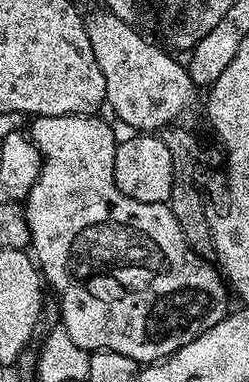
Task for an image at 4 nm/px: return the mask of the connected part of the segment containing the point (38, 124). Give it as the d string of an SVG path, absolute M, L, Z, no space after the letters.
M98 114L40 116L29 121L31 124L30 128L28 127L28 135L34 141L34 145L42 152L42 169L36 182L30 188L29 196L24 201L24 215L26 225L30 227L32 252L36 257L36 264L41 275L47 285L54 284L55 290L62 295L58 300L58 308L62 311L61 327L68 334L68 338L72 338L72 342L79 344L87 354L115 352L116 354L124 354L128 358L138 361L139 365L145 366L164 360L176 350L188 346L188 342L200 338L200 334L204 334L204 330L216 326L216 322L224 319L228 315L228 307L226 308L228 288L219 269L213 263L211 263L212 265L205 264L198 257L201 255L190 247L184 238L184 230L180 230L180 222L176 222L176 218L172 214L169 203L149 204L148 202L134 201L117 188L116 178L113 176L113 162L116 158L119 141L116 137L114 138L114 132L110 129L109 122L101 120L100 117L101 115Z

